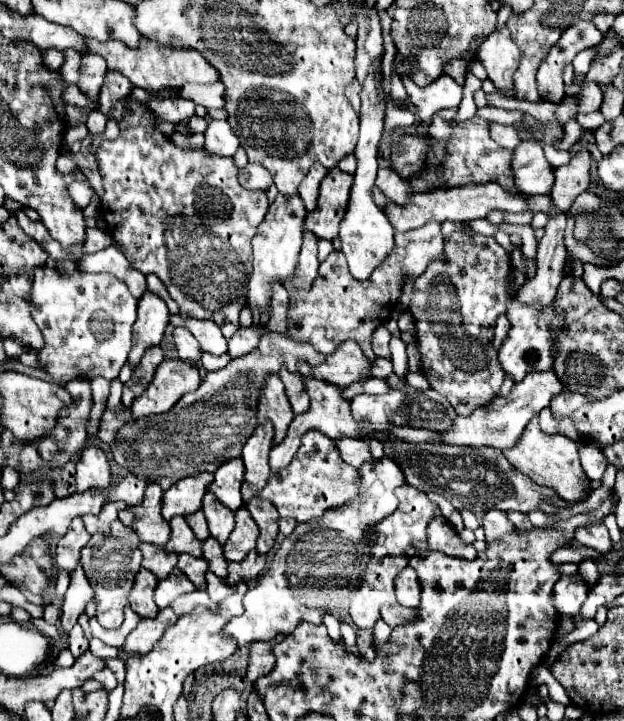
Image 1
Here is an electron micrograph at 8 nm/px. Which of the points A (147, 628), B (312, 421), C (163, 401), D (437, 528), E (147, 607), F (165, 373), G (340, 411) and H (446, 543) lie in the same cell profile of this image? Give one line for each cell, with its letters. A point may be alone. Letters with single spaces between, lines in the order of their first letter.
A
B G
C F
D H
E

